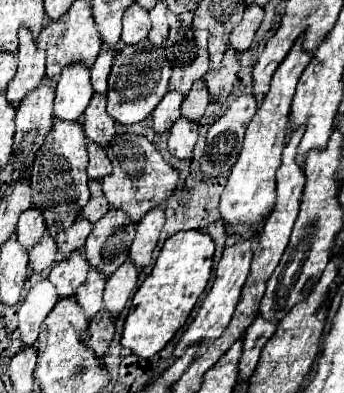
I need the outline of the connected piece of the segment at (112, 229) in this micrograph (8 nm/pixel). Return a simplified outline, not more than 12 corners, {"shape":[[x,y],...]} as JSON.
{"shape":[[118,209],[94,225],[84,255],[110,277],[128,259],[132,221]]}

